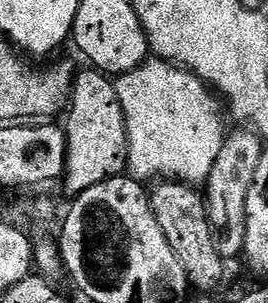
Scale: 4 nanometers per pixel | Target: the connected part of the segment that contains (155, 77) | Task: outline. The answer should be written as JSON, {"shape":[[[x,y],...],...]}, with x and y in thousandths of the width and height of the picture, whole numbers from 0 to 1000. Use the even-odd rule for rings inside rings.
{"shape":[[[556,191],[511,228],[440,248],[429,274],[481,446],[478,578],[530,601],[612,587],[631,601],[672,601],[709,614],[776,597],[787,548],[802,548],[802,521],[817,521],[825,465],[847,446],[847,422],[825,413],[813,320],[787,300],[784,281],[720,241],[694,238],[687,224],[597,191]]]}

